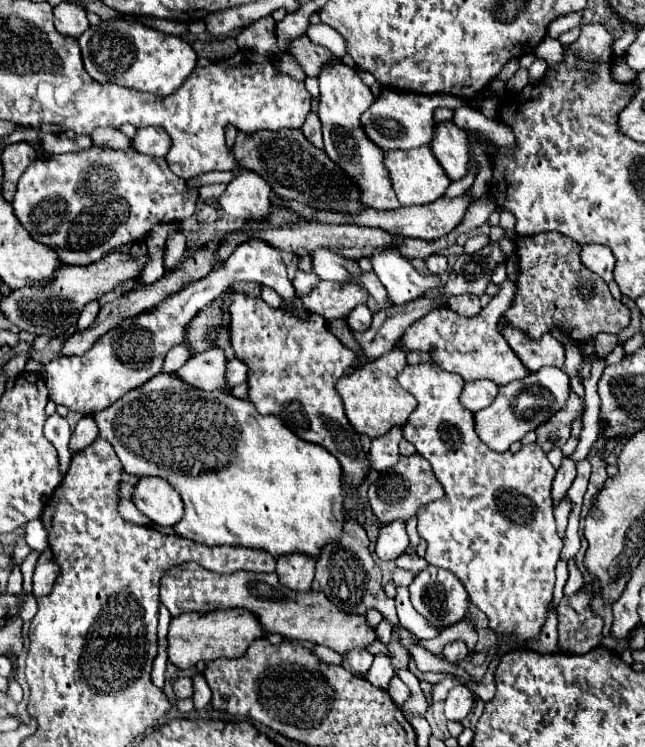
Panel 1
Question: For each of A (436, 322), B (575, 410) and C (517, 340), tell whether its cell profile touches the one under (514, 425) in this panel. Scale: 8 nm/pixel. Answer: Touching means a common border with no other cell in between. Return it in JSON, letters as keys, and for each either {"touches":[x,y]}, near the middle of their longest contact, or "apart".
{"A":{"touches":[514,379]},"B":{"touches":[555,412]},"C":{"touches":[548,365]}}

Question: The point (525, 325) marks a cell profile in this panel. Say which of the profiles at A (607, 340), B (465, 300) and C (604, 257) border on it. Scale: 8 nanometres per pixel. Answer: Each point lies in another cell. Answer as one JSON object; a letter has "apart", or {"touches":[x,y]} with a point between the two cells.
{"A":{"touches":[605,332]},"B":"apart","C":{"touches":[589,268]}}

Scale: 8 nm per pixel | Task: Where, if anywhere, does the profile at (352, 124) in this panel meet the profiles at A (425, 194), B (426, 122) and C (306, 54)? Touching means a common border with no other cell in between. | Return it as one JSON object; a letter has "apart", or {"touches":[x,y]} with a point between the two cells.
{"A":{"touches":[390,179]},"B":{"touches":[365,130]},"C":{"touches":[325,66]}}

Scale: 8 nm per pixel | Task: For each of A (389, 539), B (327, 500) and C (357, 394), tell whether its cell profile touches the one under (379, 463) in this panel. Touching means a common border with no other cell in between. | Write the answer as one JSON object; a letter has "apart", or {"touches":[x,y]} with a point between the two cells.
{"A":"apart","B":"apart","C":{"touches":[386,431]}}

